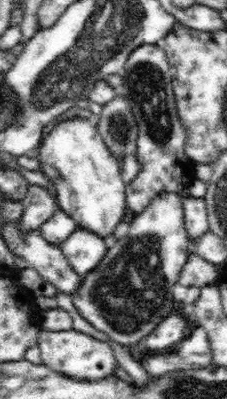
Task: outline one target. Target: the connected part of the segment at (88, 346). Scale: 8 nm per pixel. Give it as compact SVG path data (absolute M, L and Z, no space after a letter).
M71 328L69 331L51 331L41 329L38 335L38 347L42 357L42 365L49 370L66 375L67 378L76 379L78 382L104 381L113 377L120 362L116 358L112 346L93 336L85 335Z

